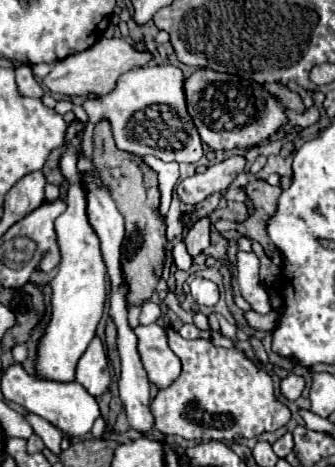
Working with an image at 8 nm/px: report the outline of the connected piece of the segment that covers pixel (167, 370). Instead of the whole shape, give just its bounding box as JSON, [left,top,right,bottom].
[135,324,181,388]

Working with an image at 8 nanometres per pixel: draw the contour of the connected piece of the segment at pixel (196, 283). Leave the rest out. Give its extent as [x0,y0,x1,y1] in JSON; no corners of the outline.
[191,278,219,306]

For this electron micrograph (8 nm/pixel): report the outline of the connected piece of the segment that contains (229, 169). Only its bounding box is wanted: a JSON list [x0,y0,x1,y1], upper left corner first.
[177,156,247,206]

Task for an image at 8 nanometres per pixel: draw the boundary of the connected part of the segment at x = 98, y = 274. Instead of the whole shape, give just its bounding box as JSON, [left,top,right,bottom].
[37,118,107,382]

